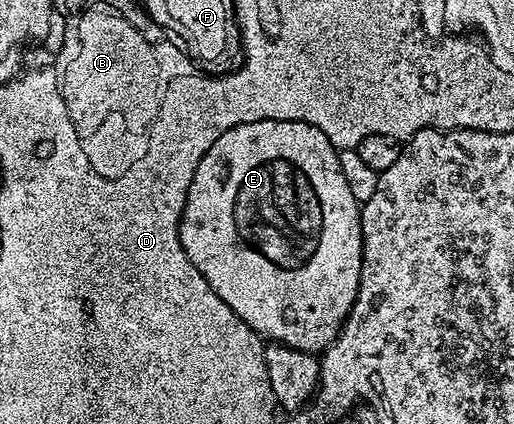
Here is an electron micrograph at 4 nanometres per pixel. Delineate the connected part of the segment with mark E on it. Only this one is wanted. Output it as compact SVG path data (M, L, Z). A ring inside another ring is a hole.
M261 119L251 123L241 123L228 133L224 133L204 153L196 173L192 177L192 185L186 194L186 204L182 210L182 219L178 222L178 236L180 245L184 245L184 253L188 253L188 261L200 269L204 281L212 285L216 297L236 313L245 323L261 335L263 340L271 343L282 343L286 347L321 353L329 347L330 343L340 333L343 321L348 317L352 305L358 296L358 282L362 268L362 213L356 197L352 197L348 189L348 181L344 181L344 172L340 169L338 151L316 129L300 121L287 119Z

